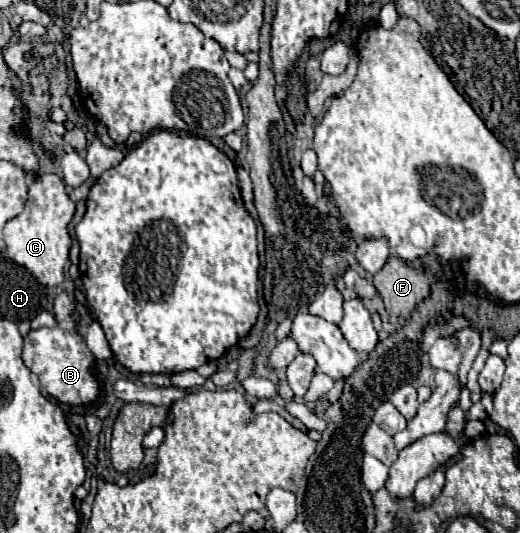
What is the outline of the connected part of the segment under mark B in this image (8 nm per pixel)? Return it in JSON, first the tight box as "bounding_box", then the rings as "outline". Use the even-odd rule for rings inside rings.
{"bounding_box":[23,292,99,404],"outline":[[[63,292],[61,296],[57,296],[57,300],[55,300],[55,318],[57,318],[55,328],[31,330],[25,336],[23,362],[31,372],[35,372],[39,376],[45,396],[53,396],[59,402],[69,402],[69,404],[93,402],[99,394],[99,384],[91,374],[91,366],[93,366],[95,358],[89,352],[89,348],[85,346],[85,340],[75,330],[73,294]]]}

